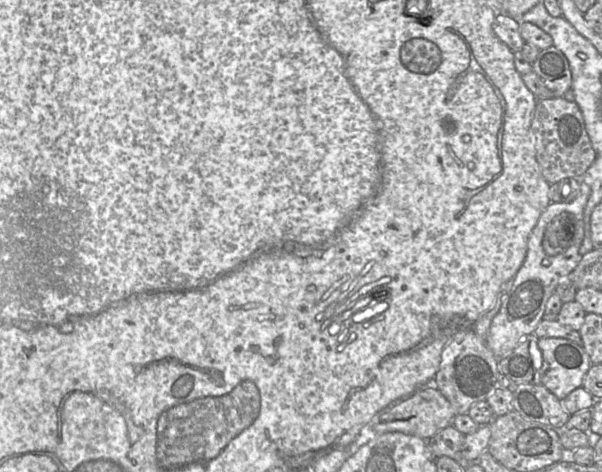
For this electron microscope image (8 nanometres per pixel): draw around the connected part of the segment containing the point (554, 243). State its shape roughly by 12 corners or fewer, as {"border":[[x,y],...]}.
{"border":[[574,216],[548,224],[542,246],[556,256],[572,245]]}

